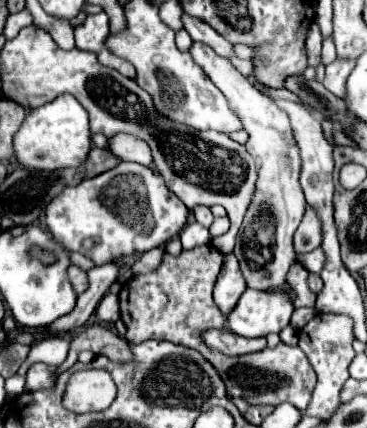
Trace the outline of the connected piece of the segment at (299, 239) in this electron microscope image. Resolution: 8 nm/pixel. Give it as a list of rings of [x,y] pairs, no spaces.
[[[308,207],[300,227],[294,233],[294,251],[296,251],[296,257],[314,251],[316,247],[320,247],[320,243],[322,243],[322,227],[320,227],[320,221],[318,221],[316,213]]]

